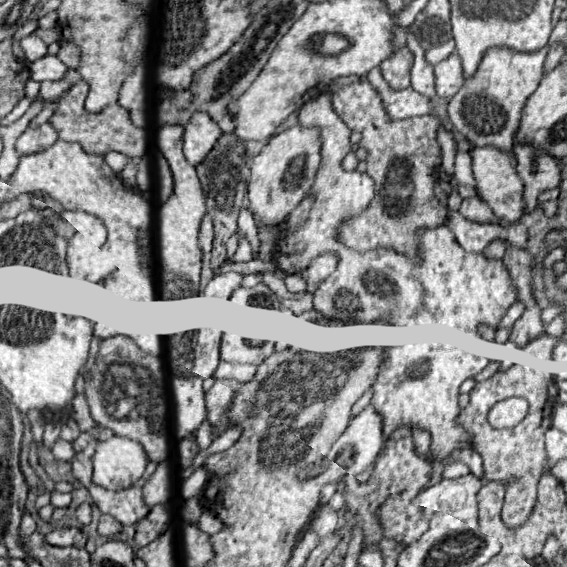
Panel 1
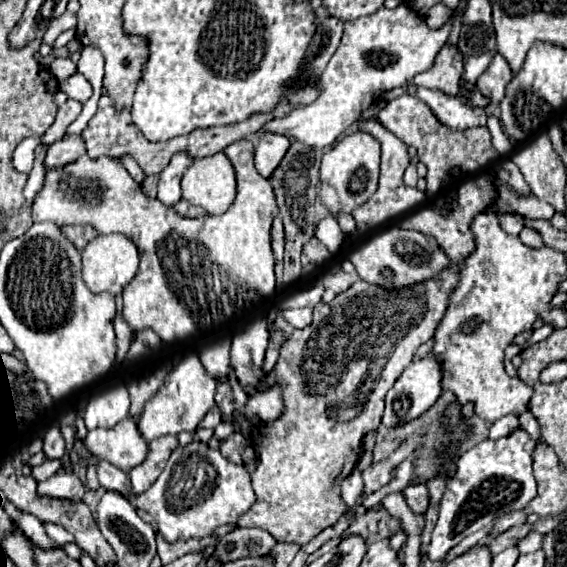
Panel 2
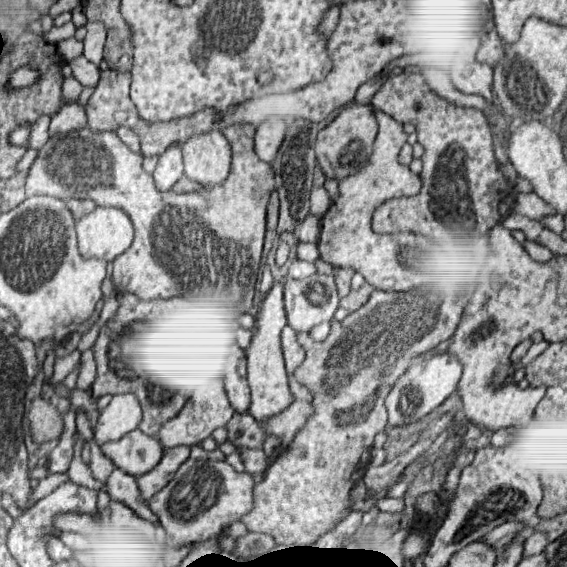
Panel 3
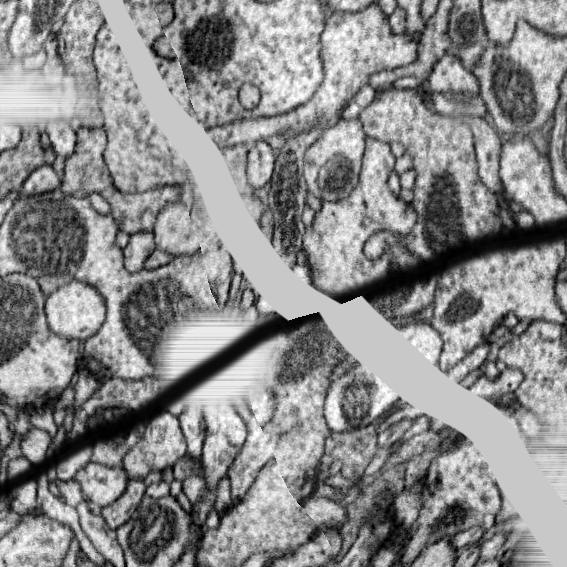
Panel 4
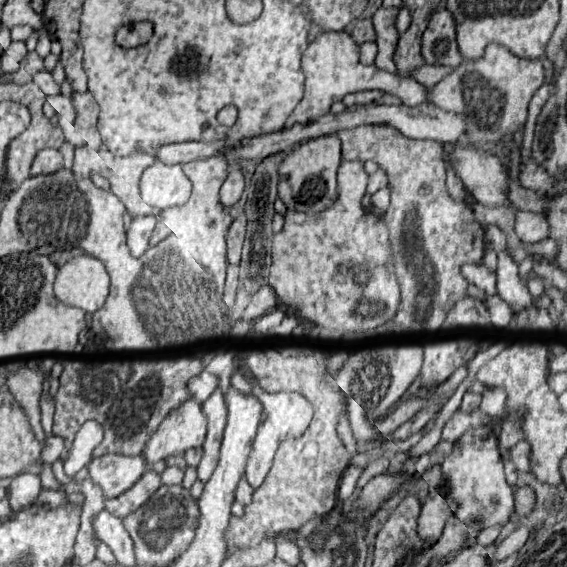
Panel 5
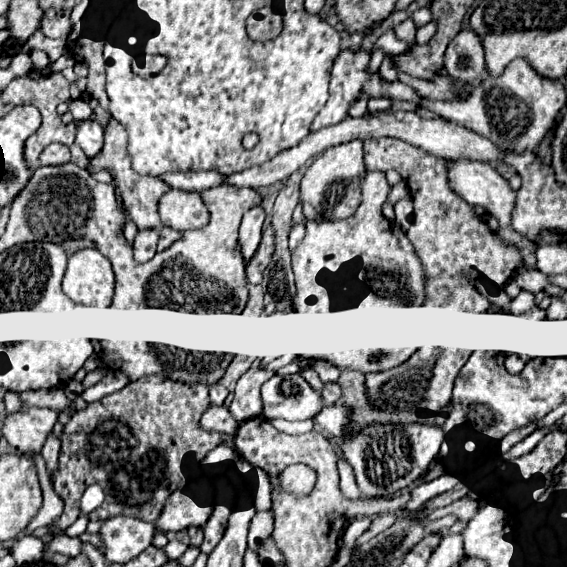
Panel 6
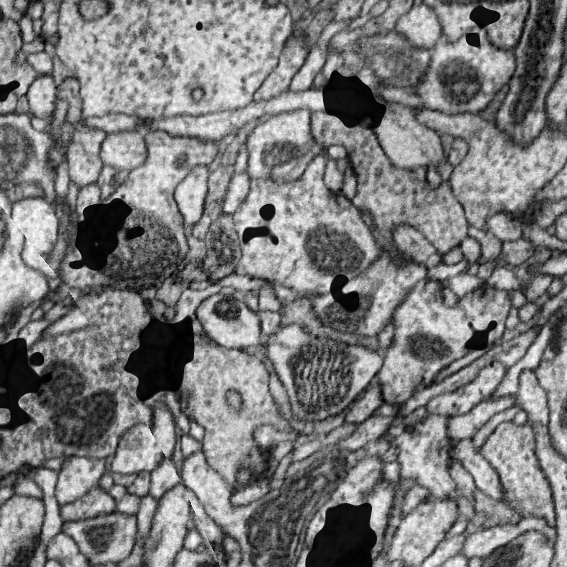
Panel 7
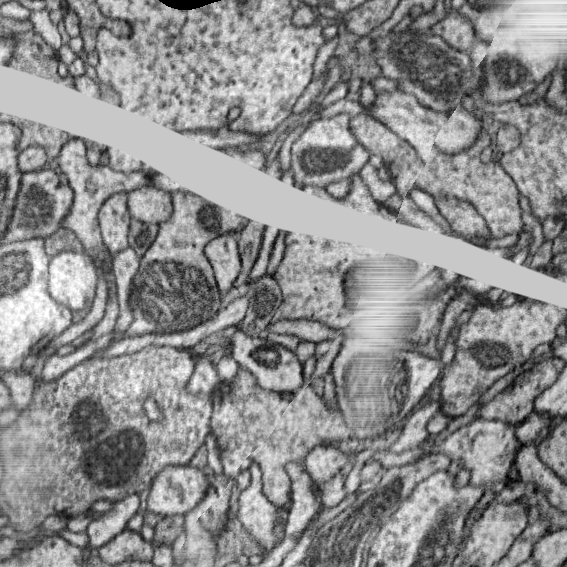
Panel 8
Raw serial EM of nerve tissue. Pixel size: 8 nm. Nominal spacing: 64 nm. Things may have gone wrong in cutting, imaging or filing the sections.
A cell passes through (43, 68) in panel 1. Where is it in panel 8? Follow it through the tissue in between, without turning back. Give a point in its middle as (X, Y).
(91, 186)

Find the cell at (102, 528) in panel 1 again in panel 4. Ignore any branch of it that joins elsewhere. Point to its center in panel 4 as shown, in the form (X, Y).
(95, 530)

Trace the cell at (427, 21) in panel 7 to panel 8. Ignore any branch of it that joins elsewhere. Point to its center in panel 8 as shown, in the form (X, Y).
(456, 31)

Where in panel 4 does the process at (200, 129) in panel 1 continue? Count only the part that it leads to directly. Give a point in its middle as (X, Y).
(261, 160)

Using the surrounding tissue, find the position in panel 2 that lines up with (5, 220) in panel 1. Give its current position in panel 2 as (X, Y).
(16, 237)

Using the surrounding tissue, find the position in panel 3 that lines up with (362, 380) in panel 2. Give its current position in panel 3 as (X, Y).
(370, 389)

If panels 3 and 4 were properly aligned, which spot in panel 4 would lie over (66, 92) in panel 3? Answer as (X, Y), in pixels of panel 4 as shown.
(39, 154)

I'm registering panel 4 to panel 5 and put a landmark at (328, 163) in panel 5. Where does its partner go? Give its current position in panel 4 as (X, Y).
(352, 147)

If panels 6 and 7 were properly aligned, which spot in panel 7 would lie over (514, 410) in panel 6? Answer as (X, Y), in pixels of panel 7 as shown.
(452, 342)

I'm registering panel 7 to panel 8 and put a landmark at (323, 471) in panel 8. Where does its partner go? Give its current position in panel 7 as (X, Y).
(265, 443)

